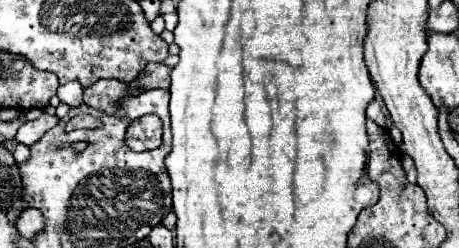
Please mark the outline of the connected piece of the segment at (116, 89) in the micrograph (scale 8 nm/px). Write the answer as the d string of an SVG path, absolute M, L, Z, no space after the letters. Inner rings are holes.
M98 80L92 84L92 88L84 90L84 104L102 110L106 114L114 114L118 110L120 98L130 96L126 84L120 84L118 80Z

